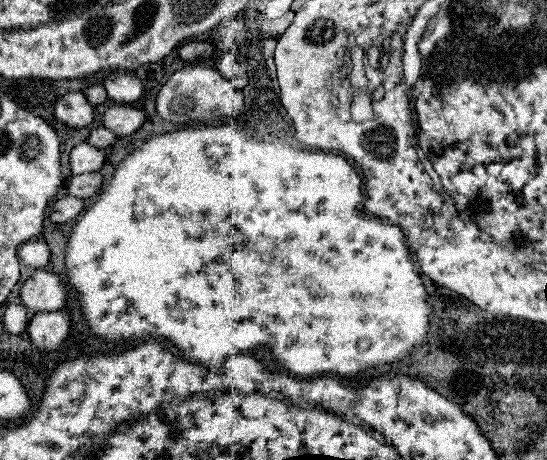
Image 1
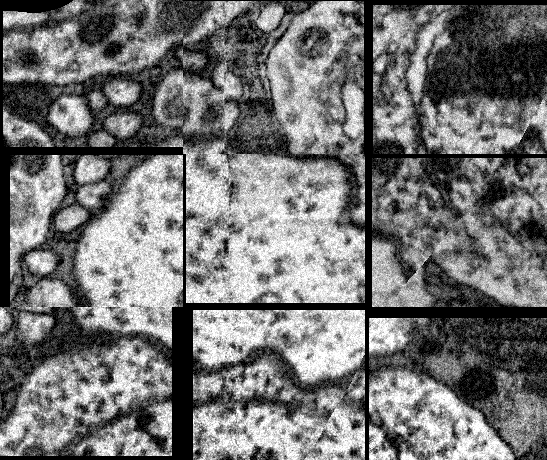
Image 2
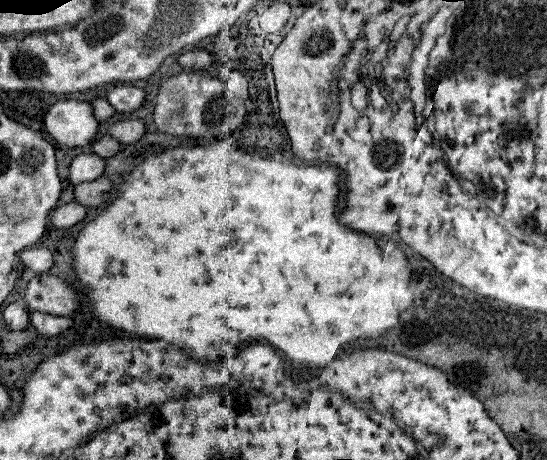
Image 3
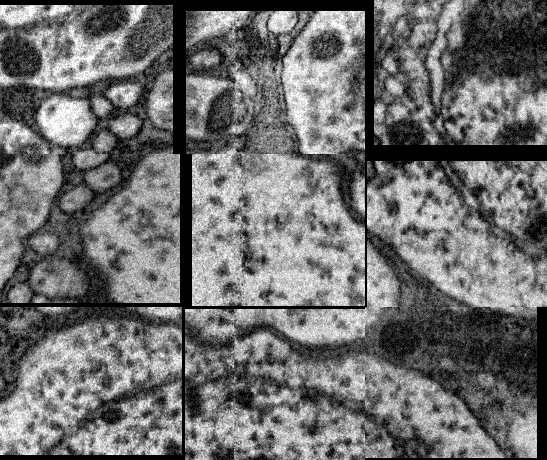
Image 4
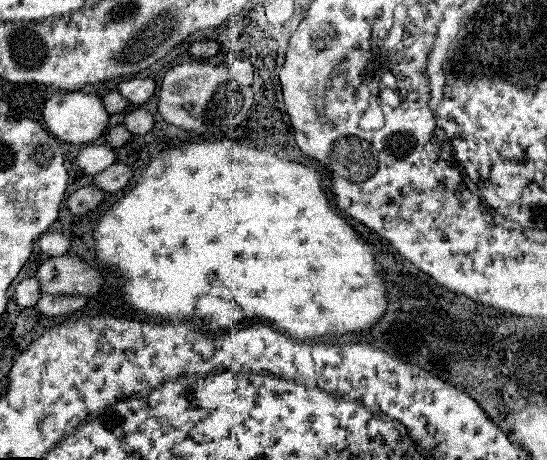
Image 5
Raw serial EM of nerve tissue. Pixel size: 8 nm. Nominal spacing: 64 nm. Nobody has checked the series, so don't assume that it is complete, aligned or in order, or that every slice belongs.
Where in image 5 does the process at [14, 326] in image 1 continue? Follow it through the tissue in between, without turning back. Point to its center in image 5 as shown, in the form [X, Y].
[27, 294]

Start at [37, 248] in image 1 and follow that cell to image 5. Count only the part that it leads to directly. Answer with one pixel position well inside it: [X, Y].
[51, 244]

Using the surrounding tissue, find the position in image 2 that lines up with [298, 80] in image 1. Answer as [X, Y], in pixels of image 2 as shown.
[290, 91]

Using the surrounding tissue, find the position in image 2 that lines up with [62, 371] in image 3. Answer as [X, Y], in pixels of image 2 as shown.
[48, 366]

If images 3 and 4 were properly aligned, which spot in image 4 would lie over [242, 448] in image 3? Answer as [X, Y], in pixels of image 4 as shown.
[248, 440]

